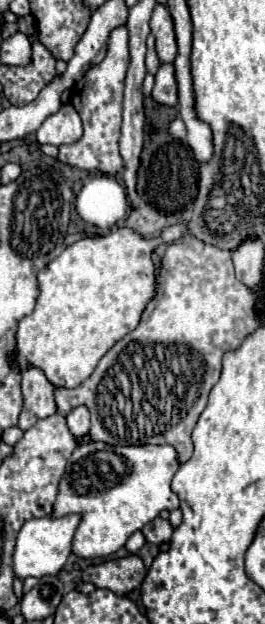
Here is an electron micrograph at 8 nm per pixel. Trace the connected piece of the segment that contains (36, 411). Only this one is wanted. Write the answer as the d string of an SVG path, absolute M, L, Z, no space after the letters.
M29 368L23 372L21 392L23 392L23 410L19 414L21 430L31 428L37 420L53 416L57 412L55 386L45 378L45 374L39 368Z

